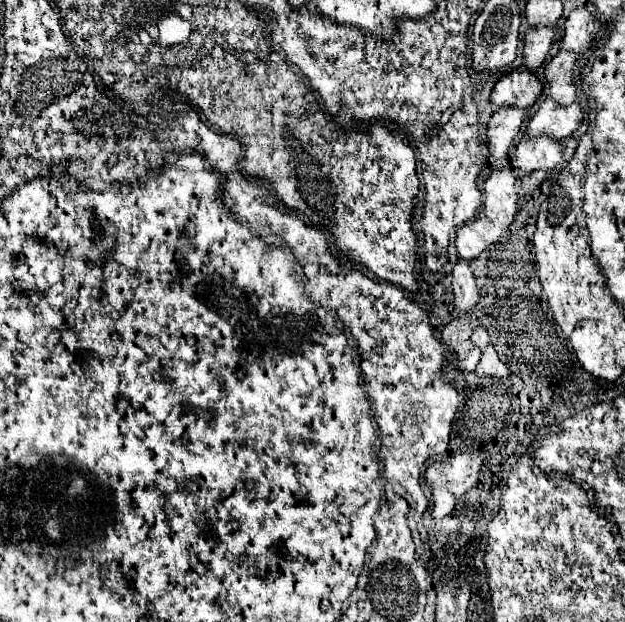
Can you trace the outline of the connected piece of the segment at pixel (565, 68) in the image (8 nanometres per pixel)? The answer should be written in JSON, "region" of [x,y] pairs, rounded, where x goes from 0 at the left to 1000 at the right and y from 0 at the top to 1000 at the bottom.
{"region":[[[894,82],[875,105],[872,105],[872,127],[878,133],[878,153],[894,169],[914,169],[923,156],[917,137],[917,105],[920,88]]]}

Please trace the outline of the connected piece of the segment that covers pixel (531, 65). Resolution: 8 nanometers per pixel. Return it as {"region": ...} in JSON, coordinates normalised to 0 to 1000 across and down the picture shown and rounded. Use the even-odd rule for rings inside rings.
{"region":[[[850,43],[837,63],[837,108],[846,114],[856,114],[875,92],[882,69],[888,63],[888,47],[869,47],[869,43]]]}

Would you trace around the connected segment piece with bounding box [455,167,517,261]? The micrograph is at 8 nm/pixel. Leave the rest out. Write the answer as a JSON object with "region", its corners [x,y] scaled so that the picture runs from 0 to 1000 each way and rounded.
{"region":[[[792,272],[776,297],[773,297],[773,314],[776,314],[776,323],[773,323],[773,346],[766,339],[766,346],[744,359],[741,365],[731,368],[731,381],[728,381],[728,397],[731,397],[731,407],[734,413],[754,420],[760,413],[766,413],[782,394],[789,394],[795,387],[795,381],[805,375],[805,368],[821,355],[824,349],[824,339],[827,339],[827,310],[824,310],[824,281],[818,278],[818,272]]]}

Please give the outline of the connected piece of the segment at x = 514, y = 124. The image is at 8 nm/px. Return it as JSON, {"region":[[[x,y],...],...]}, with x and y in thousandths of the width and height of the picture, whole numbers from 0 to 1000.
{"region":[[[818,172],[795,175],[786,185],[779,198],[779,236],[795,259],[811,256],[814,236],[821,230],[821,220],[830,214],[837,188],[840,188],[837,175],[818,175]]]}

